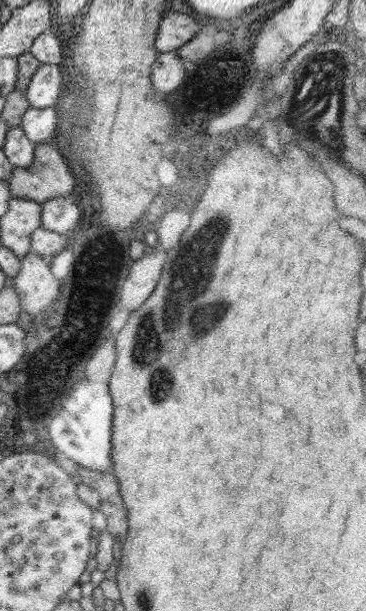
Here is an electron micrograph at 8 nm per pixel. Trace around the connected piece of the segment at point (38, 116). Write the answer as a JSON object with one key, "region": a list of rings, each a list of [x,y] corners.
{"region":[[[29,107],[21,117],[20,127],[33,143],[51,143],[57,128],[57,107]]]}

